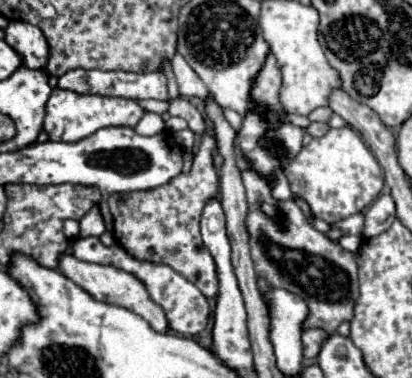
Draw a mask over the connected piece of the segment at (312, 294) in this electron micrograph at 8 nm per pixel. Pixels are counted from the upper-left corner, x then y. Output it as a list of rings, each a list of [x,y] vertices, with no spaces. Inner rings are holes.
[[[243,170],[241,178],[249,202],[245,226],[249,232],[251,258],[255,262],[257,286],[261,296],[265,298],[265,294],[269,294],[275,288],[283,288],[291,294],[301,296],[309,308],[309,314],[303,322],[303,330],[321,328],[327,334],[335,334],[341,322],[353,318],[353,302],[357,300],[355,254],[343,250],[337,242],[331,242],[323,232],[311,228],[293,200],[273,198],[267,182],[259,178],[253,170]],[[263,202],[271,204],[279,212],[279,216],[267,216],[261,210]]]

